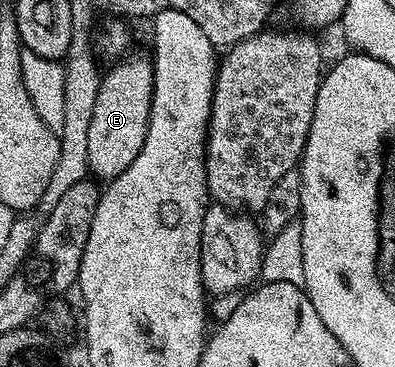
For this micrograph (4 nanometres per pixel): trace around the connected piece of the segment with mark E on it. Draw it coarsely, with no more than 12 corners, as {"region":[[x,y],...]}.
{"region":[[154,61],[105,69],[88,126],[89,175],[132,166],[148,134]]}

